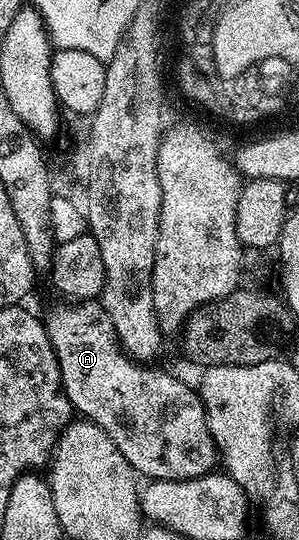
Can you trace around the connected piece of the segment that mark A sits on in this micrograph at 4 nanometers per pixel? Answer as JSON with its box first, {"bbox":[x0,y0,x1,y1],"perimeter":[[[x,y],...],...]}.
{"bbox":[46,300,218,481],"perimeter":[[[99,300],[81,301],[79,303],[68,303],[65,309],[60,309],[57,313],[52,313],[46,317],[46,328],[48,330],[48,338],[54,347],[54,355],[58,359],[58,367],[60,368],[60,382],[64,385],[64,393],[68,397],[68,402],[72,405],[73,410],[81,418],[92,421],[102,429],[112,439],[112,442],[118,447],[118,451],[124,455],[124,458],[133,467],[135,472],[144,479],[155,481],[185,481],[190,478],[202,477],[211,472],[218,461],[217,446],[208,431],[208,419],[204,415],[204,404],[200,402],[200,394],[195,388],[192,389],[184,381],[179,381],[176,377],[171,377],[164,369],[151,369],[151,364],[141,363],[139,360],[133,359],[122,348],[118,335],[114,331],[114,323],[110,319],[110,315],[104,309],[103,304]]]}

